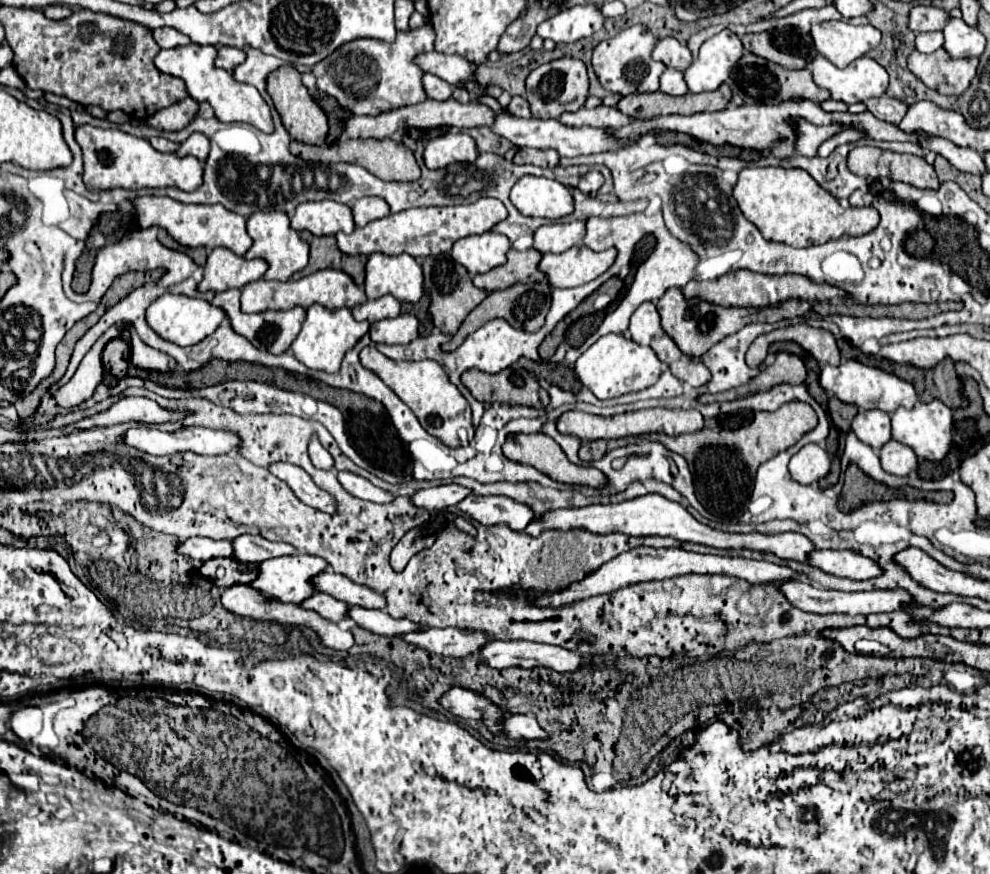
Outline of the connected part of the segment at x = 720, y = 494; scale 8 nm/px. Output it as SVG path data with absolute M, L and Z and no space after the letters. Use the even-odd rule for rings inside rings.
M787 402L773 412L749 412L749 414L725 414L705 420L705 426L693 434L647 434L647 440L657 440L669 450L685 456L695 480L695 492L699 502L721 520L735 520L747 508L747 496L751 496L753 480L759 464L775 454L793 446L805 432L817 426L815 410L805 402Z

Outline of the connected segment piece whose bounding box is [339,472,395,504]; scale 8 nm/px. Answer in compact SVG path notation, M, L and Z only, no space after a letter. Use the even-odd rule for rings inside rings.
M339 472L339 482L349 494L353 494L355 498L361 498L361 500L369 500L369 502L377 502L377 504L387 504L387 502L395 500L395 494L373 486L369 480L365 480L357 474L351 474L351 472Z

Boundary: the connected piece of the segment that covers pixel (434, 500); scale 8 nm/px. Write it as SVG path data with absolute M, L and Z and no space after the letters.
M443 484L429 490L419 490L413 494L413 504L427 508L427 510L443 510L447 506L459 504L463 498L471 496L469 488L463 488L459 484Z

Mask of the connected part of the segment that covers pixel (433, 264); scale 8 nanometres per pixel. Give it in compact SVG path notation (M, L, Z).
M439 254L439 256L427 256L425 262L421 264L425 272L425 290L431 294L431 306L429 312L433 316L433 324L443 332L443 334L455 334L465 320L465 316L479 306L489 292L479 290L473 286L473 280L467 272L465 266L455 262L449 254Z

